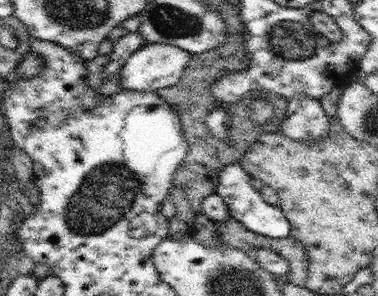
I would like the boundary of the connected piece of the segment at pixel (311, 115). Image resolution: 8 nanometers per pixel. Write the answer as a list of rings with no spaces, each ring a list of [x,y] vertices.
[[[297,95],[288,100],[286,118],[278,132],[293,140],[316,141],[326,137],[330,122],[320,99]]]

